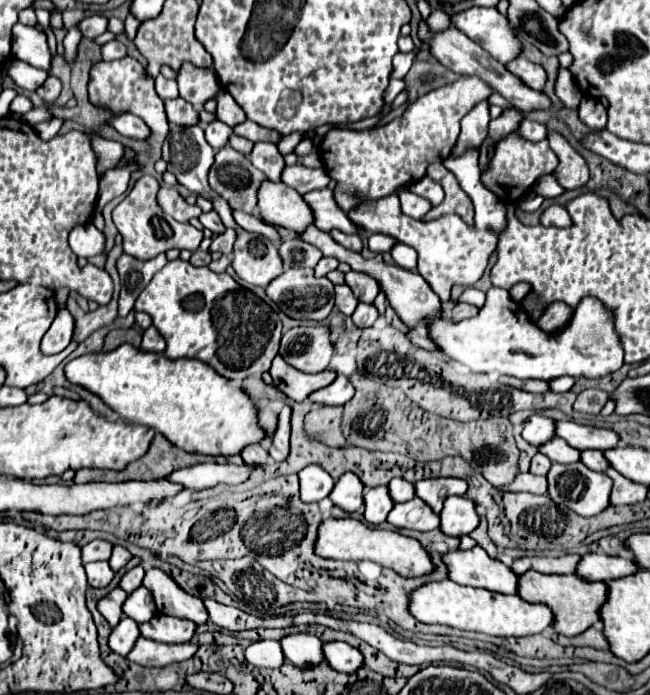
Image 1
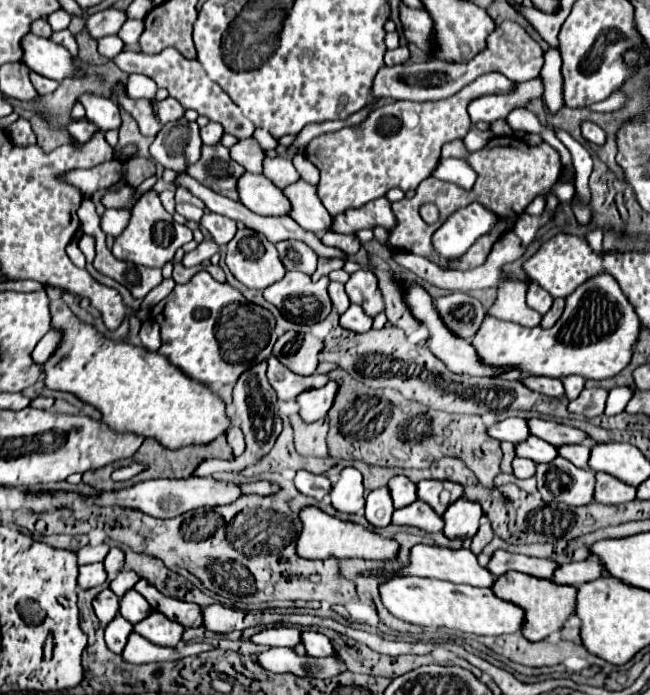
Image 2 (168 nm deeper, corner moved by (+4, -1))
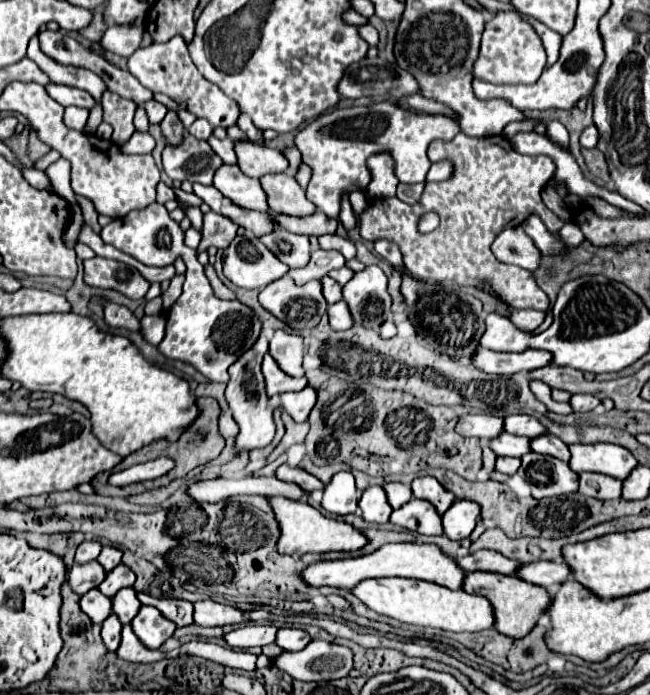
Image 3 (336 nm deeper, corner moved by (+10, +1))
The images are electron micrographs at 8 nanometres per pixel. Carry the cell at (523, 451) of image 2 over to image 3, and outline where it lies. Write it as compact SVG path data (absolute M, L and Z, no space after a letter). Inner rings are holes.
M502 432L500 436L490 440L490 448L496 456L514 456L520 458L526 452L530 452L530 440L524 436L514 436L514 434L506 434Z

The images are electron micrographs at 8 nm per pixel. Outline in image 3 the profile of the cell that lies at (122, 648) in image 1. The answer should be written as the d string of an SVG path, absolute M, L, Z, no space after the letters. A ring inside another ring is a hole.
M110 614L104 624L102 624L102 640L106 644L106 648L110 652L116 652L118 650L118 644L120 644L120 630L122 630L122 624L118 620L116 614Z

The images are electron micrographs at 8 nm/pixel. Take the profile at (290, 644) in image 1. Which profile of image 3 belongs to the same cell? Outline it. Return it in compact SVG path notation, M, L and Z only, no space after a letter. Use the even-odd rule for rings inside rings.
M248 624L224 634L222 638L232 648L254 648L254 646L272 644L276 638L276 630L278 628L272 624Z

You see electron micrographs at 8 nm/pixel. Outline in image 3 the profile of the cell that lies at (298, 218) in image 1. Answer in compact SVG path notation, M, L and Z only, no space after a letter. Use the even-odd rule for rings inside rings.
M222 164L214 176L214 188L218 188L236 206L258 210L258 212L268 212L266 192L262 190L260 182L244 176L238 166Z

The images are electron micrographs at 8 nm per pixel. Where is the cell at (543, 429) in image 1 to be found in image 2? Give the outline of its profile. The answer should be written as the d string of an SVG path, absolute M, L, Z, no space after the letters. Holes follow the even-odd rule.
M506 418L494 426L488 428L488 434L496 440L508 440L508 442L522 442L530 436L530 428L526 426L526 418Z

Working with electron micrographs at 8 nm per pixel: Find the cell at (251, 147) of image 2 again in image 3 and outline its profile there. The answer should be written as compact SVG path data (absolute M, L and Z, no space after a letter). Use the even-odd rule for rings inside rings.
M216 136L208 138L208 144L212 146L212 150L222 158L224 164L236 164L236 154L234 154L234 142L230 138L226 140L218 140Z

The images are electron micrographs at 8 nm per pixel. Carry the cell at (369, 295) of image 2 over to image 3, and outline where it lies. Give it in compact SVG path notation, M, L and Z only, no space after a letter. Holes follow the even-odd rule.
M368 266L362 272L356 272L354 278L342 288L344 302L350 308L354 324L372 330L378 330L384 324L384 314L392 306L386 284L386 274L378 266Z

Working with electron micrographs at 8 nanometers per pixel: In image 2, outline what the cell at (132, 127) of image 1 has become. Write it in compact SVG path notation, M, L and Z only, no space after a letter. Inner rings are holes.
M82 94L80 104L86 110L86 118L94 122L102 130L118 130L122 126L118 104L112 98L94 96L94 94Z

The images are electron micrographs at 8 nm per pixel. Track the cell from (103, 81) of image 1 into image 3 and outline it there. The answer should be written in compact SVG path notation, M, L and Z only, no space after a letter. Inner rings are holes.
M134 132L134 136L120 148L122 148L122 152L128 152L128 154L150 154L154 150L154 146L156 146L156 142L148 132Z

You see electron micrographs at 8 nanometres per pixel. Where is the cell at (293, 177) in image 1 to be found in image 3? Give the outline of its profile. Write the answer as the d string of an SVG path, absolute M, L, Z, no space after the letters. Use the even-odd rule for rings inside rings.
M238 140L234 142L238 168L252 178L260 178L264 174L278 174L288 168L288 160L282 152L268 148L264 144Z

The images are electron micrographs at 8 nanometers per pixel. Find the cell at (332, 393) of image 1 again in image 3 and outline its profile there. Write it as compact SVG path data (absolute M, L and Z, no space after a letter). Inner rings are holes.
M306 386L300 392L280 394L282 410L288 412L292 416L292 420L296 420L296 422L308 420L308 414L314 408L314 404L316 404L316 390L310 388L310 386Z

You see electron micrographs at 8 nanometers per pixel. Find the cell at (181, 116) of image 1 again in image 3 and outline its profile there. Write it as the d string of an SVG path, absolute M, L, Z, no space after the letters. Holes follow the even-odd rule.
M148 100L148 102L144 104L144 108L146 108L146 114L148 114L150 124L158 124L158 122L162 122L162 118L164 118L166 112L168 112L168 108L166 108L164 104L156 102L156 100Z

